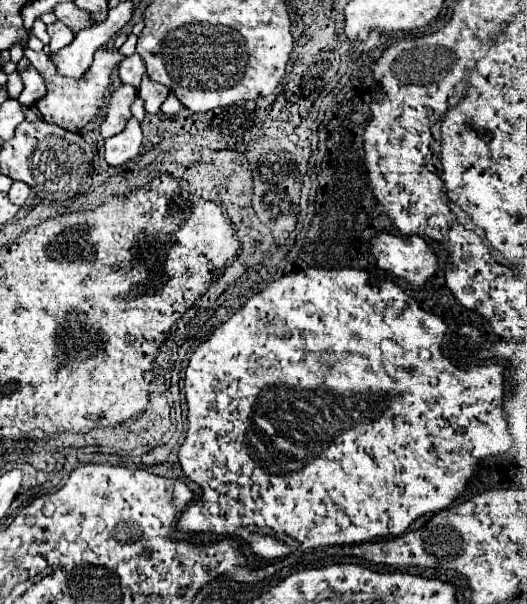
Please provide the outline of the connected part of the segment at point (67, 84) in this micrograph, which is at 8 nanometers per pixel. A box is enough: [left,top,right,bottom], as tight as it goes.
[24,48,122,132]

